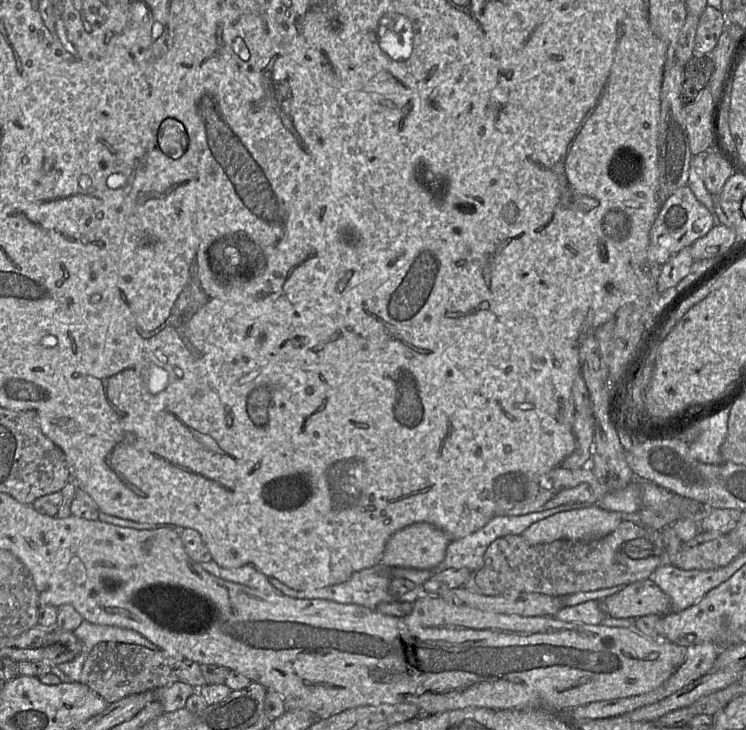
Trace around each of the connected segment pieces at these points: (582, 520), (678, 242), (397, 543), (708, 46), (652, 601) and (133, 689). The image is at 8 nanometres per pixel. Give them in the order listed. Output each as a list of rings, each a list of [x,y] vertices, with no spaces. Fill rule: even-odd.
[[[598,505],[558,512],[533,523],[521,535],[530,545],[555,540],[593,541],[608,535],[621,523],[620,513]]]
[[[686,185],[677,189],[661,205],[659,213],[650,231],[650,243],[647,258],[650,263],[665,264],[668,259],[681,249],[691,246],[697,239],[705,236],[714,226],[710,211],[697,200]]]
[[[414,523],[390,536],[380,563],[388,567],[434,569],[443,561],[451,541],[429,523]]]
[[[708,5],[699,18],[694,40],[694,55],[711,54],[717,45],[725,24],[725,14]]]
[[[650,578],[626,585],[619,592],[600,600],[599,604],[606,617],[620,619],[637,619],[648,615],[662,617],[671,611],[669,596]]]
[[[100,642],[88,653],[80,676],[80,683],[100,695],[107,703],[127,696],[154,692],[174,682],[184,682],[194,688],[207,685],[201,664],[183,658],[175,658],[161,649],[120,642]]]

